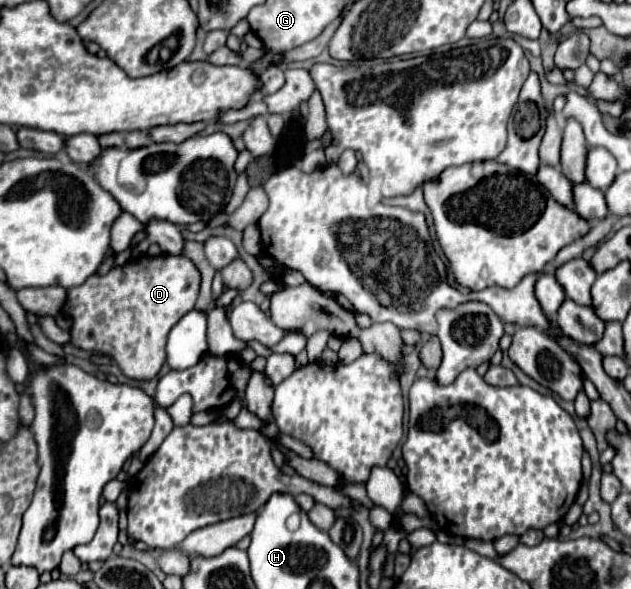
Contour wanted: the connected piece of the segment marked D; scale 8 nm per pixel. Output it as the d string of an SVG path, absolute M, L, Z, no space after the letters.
M140 256L130 264L112 268L106 276L90 276L84 284L68 290L68 300L62 306L66 316L74 318L70 328L72 344L90 350L90 352L104 352L114 358L120 370L132 380L152 380L160 372L162 364L166 362L166 340L170 328L194 308L200 288L200 272L186 256Z

